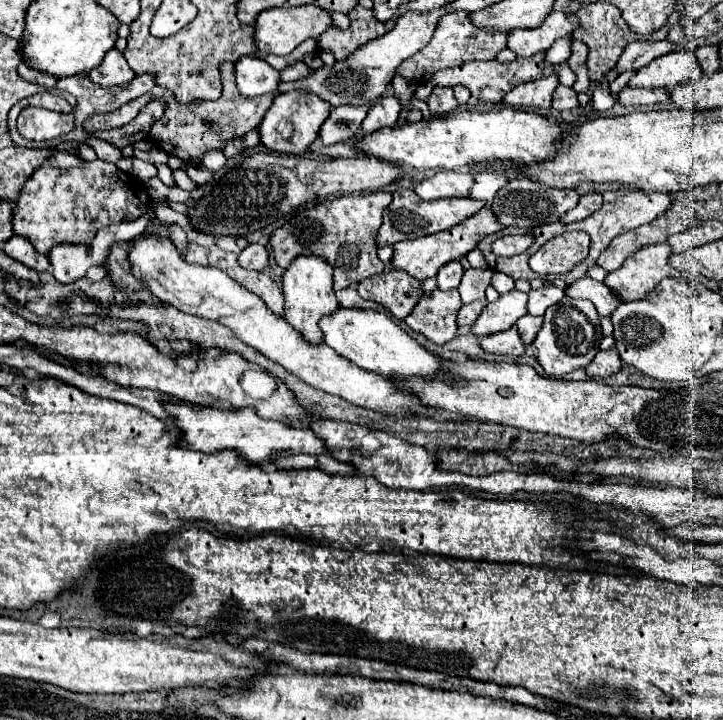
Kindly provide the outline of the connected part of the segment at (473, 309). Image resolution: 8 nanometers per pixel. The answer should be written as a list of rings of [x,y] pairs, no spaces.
[[[471,302],[467,306],[461,306],[461,310],[457,314],[457,326],[471,326],[477,320],[477,316],[481,314],[483,306],[485,306],[485,302]]]

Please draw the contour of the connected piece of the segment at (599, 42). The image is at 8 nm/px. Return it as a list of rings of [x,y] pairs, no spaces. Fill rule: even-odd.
[[[593,2],[593,4],[587,4],[587,6],[583,6],[577,12],[577,18],[581,20],[581,28],[577,28],[577,32],[573,32],[573,38],[581,40],[581,42],[585,42],[589,46],[587,68],[589,68],[591,80],[601,80],[615,66],[619,54],[623,52],[623,48],[629,42],[635,40],[665,40],[669,28],[671,28],[671,24],[667,22],[663,28],[659,28],[653,34],[647,34],[647,36],[632,33],[631,28],[623,20],[619,9],[615,8],[613,4],[609,4],[609,2]]]

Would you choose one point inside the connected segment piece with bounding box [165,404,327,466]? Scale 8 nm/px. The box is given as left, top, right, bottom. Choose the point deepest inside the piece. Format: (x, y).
(206, 429)

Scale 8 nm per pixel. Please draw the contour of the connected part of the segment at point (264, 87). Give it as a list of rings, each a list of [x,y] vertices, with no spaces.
[[[241,58],[235,62],[237,88],[243,96],[257,98],[263,94],[277,96],[279,72],[261,58]]]

